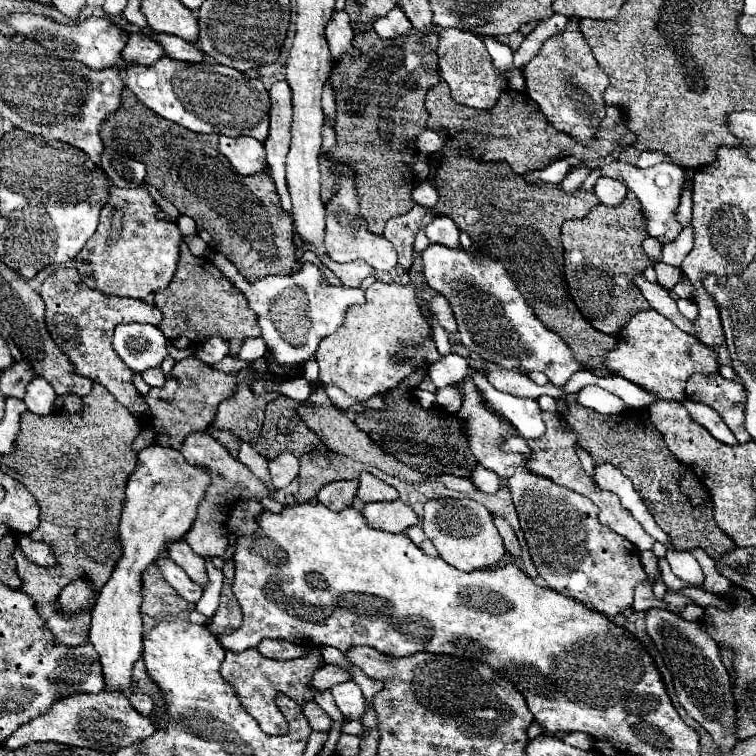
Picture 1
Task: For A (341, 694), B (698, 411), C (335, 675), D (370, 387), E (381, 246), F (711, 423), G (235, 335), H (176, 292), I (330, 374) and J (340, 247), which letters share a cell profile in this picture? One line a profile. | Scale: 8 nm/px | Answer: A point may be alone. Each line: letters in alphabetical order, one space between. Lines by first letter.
A
B F
C
D I
E J
G H

